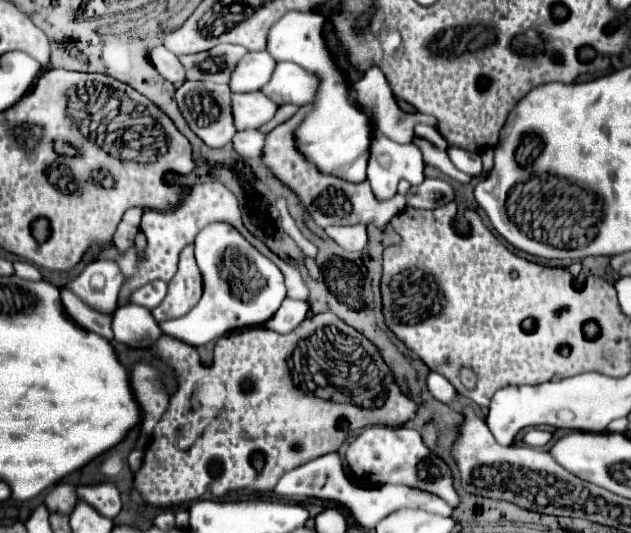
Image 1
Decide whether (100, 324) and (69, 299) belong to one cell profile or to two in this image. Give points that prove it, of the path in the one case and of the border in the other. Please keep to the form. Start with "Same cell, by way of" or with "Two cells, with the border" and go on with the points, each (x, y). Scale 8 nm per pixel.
Same cell, by way of (94, 315)

